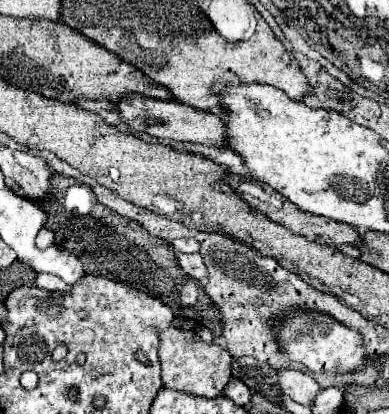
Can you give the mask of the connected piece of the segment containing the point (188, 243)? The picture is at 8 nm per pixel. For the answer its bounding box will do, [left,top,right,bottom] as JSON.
[170,237,200,253]

